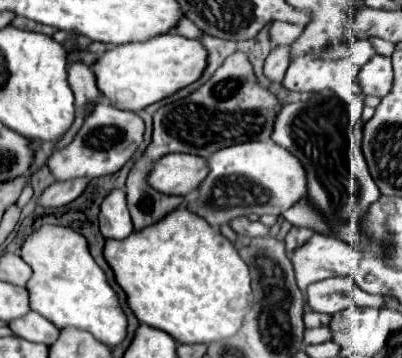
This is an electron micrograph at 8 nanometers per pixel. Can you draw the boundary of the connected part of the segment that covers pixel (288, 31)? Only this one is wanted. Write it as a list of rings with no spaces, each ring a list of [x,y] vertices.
[[[273,22],[269,28],[269,38],[273,46],[287,46],[293,44],[303,32],[303,26],[289,24],[289,22]]]

